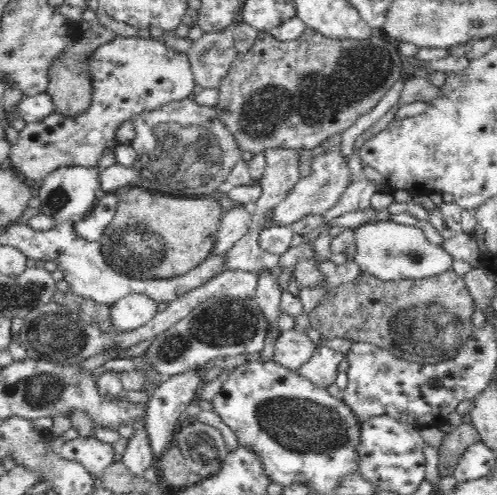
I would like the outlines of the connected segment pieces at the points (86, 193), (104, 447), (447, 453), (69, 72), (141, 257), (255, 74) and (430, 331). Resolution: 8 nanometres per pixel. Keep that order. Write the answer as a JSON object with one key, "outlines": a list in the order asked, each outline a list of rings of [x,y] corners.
{"outlines":[[[[60,166],[52,170],[38,185],[40,212],[51,216],[58,224],[72,221],[78,223],[93,210],[96,204],[96,186],[98,186],[100,169],[86,166]]],[[[53,436],[48,442],[50,451],[66,459],[82,464],[88,473],[96,478],[101,478],[106,470],[114,462],[114,446],[104,443],[95,436],[82,438],[79,436],[68,442],[62,441],[62,437]]],[[[464,419],[458,427],[454,427],[452,432],[446,433],[437,449],[439,476],[444,478],[454,475],[455,468],[466,448],[480,441],[480,433],[469,419]]],[[[94,23],[91,28],[82,32],[81,37],[73,45],[67,46],[67,49],[64,49],[63,53],[55,61],[52,61],[51,67],[48,69],[49,85],[46,91],[52,97],[56,113],[75,117],[90,106],[93,93],[92,81],[91,77],[88,77],[82,69],[82,60],[90,52],[116,37],[111,29],[105,28],[99,23]]],[[[136,184],[120,197],[115,218],[99,240],[101,252],[115,272],[129,278],[152,281],[178,277],[202,265],[212,256],[223,215],[220,203],[212,198],[168,198],[144,192]]],[[[308,27],[304,30],[304,34],[296,40],[287,40],[282,42],[274,38],[269,31],[257,31],[256,42],[245,52],[237,53],[232,66],[229,68],[228,74],[221,80],[219,86],[219,101],[215,106],[216,112],[219,114],[220,120],[226,125],[226,128],[232,133],[237,140],[242,151],[247,150],[253,155],[264,153],[268,148],[308,148],[314,149],[320,146],[322,142],[326,142],[330,136],[334,134],[342,134],[348,127],[354,126],[356,120],[372,110],[374,106],[380,102],[380,99],[392,88],[392,85],[401,77],[403,67],[406,61],[398,54],[398,43],[396,39],[390,37],[381,29],[374,29],[372,38],[368,40],[346,40],[326,38],[324,35],[316,32]]],[[[454,269],[436,277],[404,281],[384,281],[361,273],[352,282],[332,288],[321,298],[318,305],[309,313],[309,324],[319,330],[324,339],[345,338],[353,342],[367,342],[388,350],[397,358],[418,363],[434,364],[452,359],[468,342],[476,329],[472,323],[474,298],[465,286],[465,281]]]]}

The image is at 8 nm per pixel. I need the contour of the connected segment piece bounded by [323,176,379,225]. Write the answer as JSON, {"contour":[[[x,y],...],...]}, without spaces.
{"contour":[[[361,176],[355,183],[349,184],[342,192],[338,202],[323,215],[323,223],[330,224],[337,216],[344,216],[349,212],[368,210],[370,198],[379,192],[376,185]]]}

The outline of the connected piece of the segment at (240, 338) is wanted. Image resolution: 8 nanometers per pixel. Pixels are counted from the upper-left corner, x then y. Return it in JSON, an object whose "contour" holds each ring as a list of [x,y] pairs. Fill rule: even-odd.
{"contour":[[[220,296],[202,302],[174,326],[150,340],[144,356],[116,358],[105,366],[92,371],[94,379],[106,371],[124,372],[153,369],[167,377],[201,369],[210,361],[245,353],[259,353],[264,349],[267,336],[267,320],[256,301],[250,298]]]}

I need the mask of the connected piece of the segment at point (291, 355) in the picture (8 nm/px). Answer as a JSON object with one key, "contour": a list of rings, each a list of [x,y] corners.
{"contour":[[[296,329],[280,332],[274,343],[273,361],[293,371],[305,366],[318,348],[305,332]]]}

